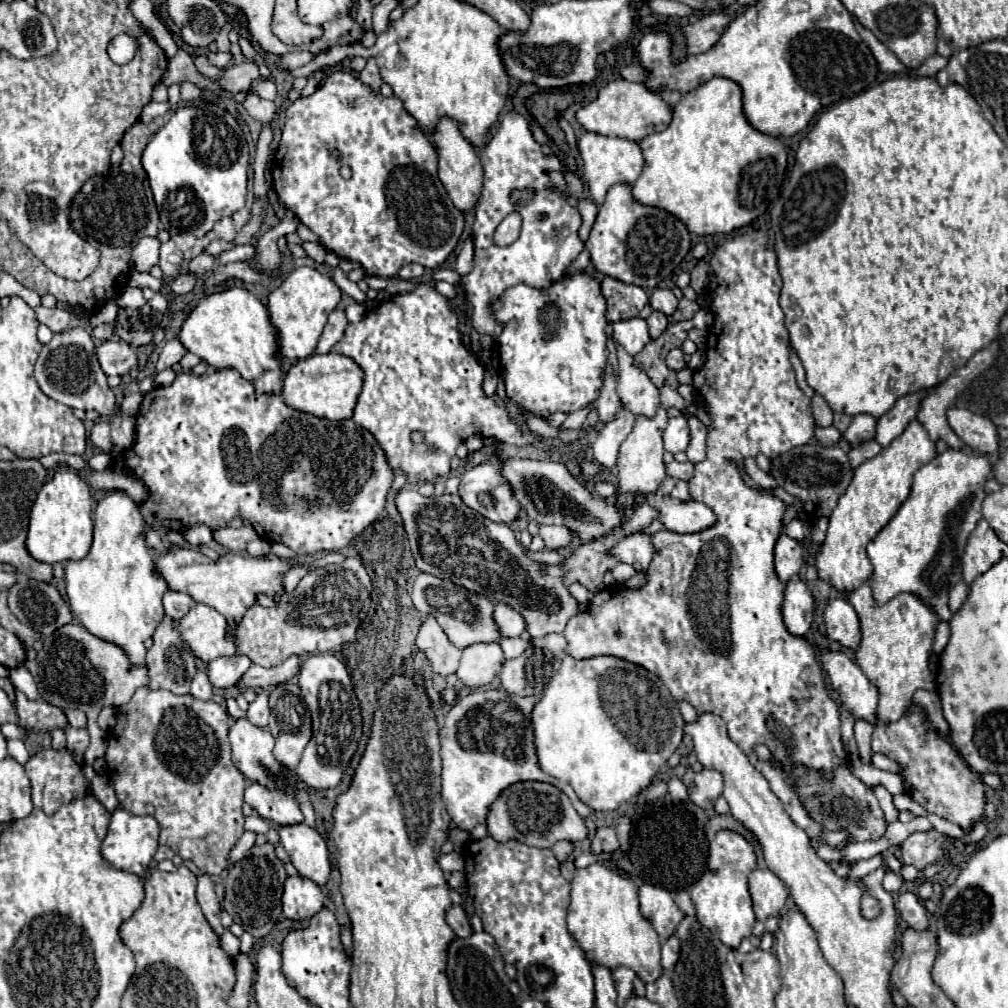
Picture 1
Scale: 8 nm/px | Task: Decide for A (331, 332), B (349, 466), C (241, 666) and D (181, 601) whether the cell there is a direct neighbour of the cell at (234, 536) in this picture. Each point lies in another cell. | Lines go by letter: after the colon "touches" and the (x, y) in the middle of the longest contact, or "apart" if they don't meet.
A: apart
B: touches (254, 530)
C: apart
D: apart

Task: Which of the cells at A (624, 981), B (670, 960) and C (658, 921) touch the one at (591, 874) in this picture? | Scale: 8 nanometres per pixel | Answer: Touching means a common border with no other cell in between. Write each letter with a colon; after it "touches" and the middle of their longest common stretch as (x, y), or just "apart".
A: touches (626, 966)
B: touches (660, 957)
C: touches (646, 917)

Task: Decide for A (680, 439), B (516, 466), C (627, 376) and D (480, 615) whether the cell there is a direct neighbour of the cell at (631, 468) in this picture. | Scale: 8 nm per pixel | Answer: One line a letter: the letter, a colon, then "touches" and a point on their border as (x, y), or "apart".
A: touches (662, 435)
B: touches (620, 504)
C: touches (647, 415)
D: apart

